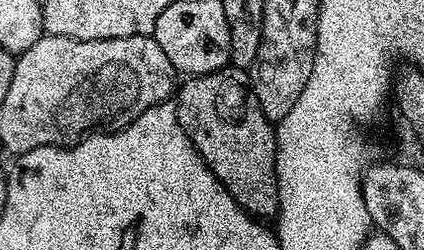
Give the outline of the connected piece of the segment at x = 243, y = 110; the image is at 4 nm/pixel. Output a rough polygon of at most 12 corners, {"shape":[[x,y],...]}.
{"shape":[[249,71],[185,77],[182,132],[247,214],[280,208]]}

